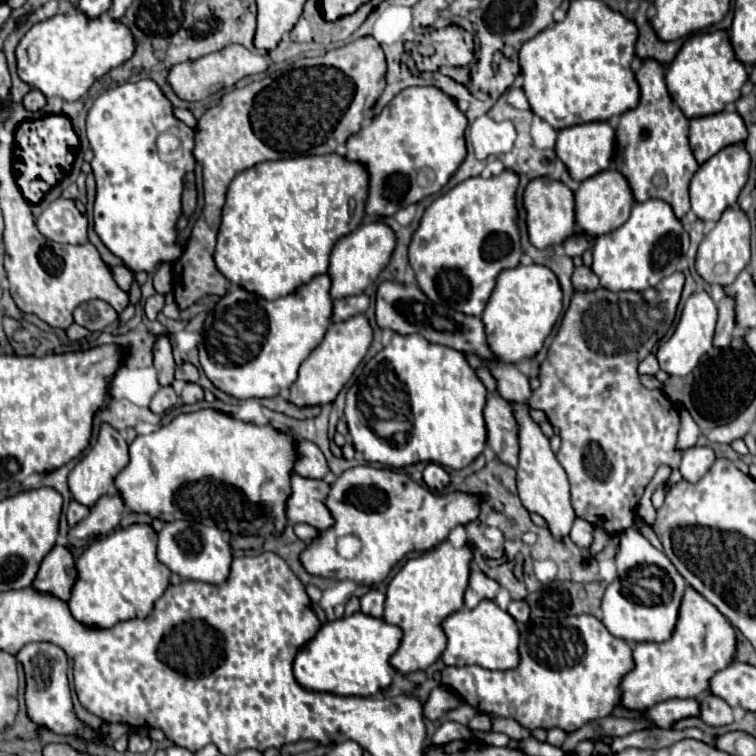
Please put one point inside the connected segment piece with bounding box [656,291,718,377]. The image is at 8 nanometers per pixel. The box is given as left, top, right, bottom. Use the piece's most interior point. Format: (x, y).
(680, 354)

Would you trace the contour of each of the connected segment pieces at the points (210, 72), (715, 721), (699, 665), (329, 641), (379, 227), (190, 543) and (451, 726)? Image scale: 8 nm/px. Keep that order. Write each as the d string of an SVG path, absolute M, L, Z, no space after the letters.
M228 45L216 53L210 53L206 57L198 57L194 61L184 61L184 63L178 63L170 69L170 75L168 75L168 83L172 85L174 93L184 99L184 101L200 101L200 99L206 99L208 95L220 91L220 89L228 89L232 87L236 81L240 81L242 77L248 77L248 75L256 75L256 73L262 73L270 67L270 61L256 53L256 51L250 51L242 45Z
M706 693L702 699L702 709L700 709L700 719L710 725L710 727L722 727L722 725L730 725L732 719L732 707L726 705L726 701L722 701L720 697L714 697L710 693Z
M688 585L682 595L672 637L664 643L638 643L632 649L634 667L620 681L620 705L644 713L666 699L698 699L698 695L706 691L708 679L734 661L734 651L734 627L714 605Z
M362 611L342 617L336 621L324 623L318 633L300 647L294 659L294 677L306 691L318 693L336 693L336 695L354 695L354 697L372 697L384 691L396 671L390 667L390 657L402 641L402 629L364 615Z
M380 221L368 223L368 225L364 223L356 231L342 237L334 245L332 255L330 255L330 269L328 269L328 275L332 279L330 297L342 299L342 297L352 297L352 295L364 293L366 287L370 287L376 281L376 277L380 275L380 271L388 265L394 245L396 245L396 237L394 237L392 229Z
M172 521L158 533L158 561L184 581L206 581L210 585L224 585L232 565L231 534L216 526L206 526L196 521Z
M444 721L429 742L426 742L426 746L441 746L453 740L469 741L470 739L472 740L472 733L467 727L454 721Z

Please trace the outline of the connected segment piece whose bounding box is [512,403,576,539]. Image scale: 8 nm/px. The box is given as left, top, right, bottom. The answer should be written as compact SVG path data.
M512 403L514 409L514 419L518 421L518 441L520 441L520 465L516 473L520 473L518 479L518 495L522 499L522 505L530 513L538 513L548 521L548 527L556 539L562 539L564 535L570 533L572 523L574 523L574 509L570 503L570 483L566 477L566 471L562 465L556 461L548 437L540 431L538 423L532 421L530 411L526 405Z

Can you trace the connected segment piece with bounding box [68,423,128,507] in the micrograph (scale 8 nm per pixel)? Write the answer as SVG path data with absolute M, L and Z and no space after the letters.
M102 423L98 431L98 439L92 445L92 449L76 463L76 467L68 475L68 487L76 501L80 501L86 507L92 507L102 495L106 495L112 485L114 477L128 465L128 443L124 441L122 433L116 431L112 425Z

